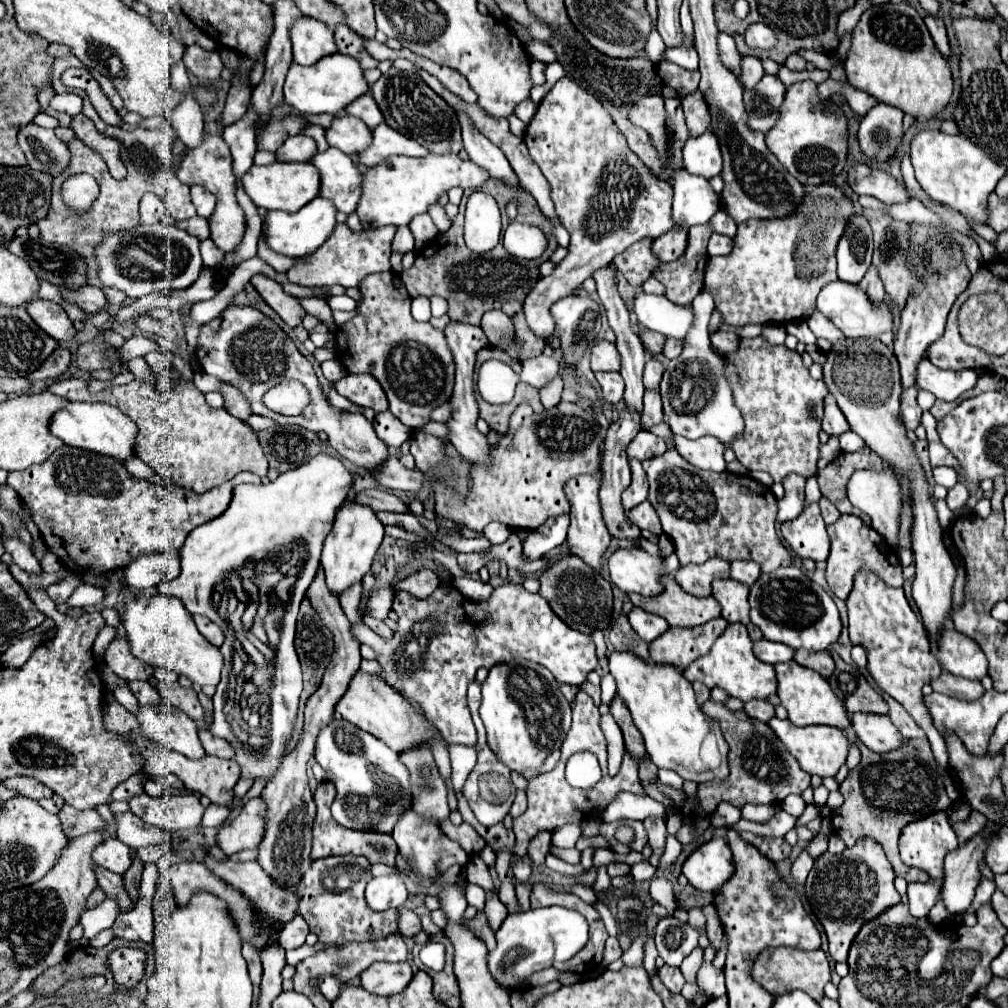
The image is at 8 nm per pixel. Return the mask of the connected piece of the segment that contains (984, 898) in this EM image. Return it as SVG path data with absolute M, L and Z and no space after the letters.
M982 879L982 883L980 883L978 889L976 889L976 897L974 897L974 901L972 901L972 907L968 907L966 913L976 913L980 907L988 905L988 903L990 903L990 897L992 897L992 893L994 893L994 889L996 889L994 881Z

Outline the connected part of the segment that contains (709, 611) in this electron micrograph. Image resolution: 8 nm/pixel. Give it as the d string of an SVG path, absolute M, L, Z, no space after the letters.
M672 575L664 579L664 587L664 593L656 597L642 597L632 593L630 599L636 607L664 617L672 627L696 627L722 615L720 603L714 597L700 599L686 593Z

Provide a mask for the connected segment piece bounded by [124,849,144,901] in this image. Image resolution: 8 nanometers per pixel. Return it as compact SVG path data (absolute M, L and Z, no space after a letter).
M132 849L132 855L134 855L134 863L132 867L124 873L124 887L128 891L128 895L138 901L138 889L140 889L140 879L142 879L142 871L144 871L144 863L136 857L136 851Z

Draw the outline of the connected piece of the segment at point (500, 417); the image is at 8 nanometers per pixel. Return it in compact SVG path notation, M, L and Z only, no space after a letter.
M518 383L516 395L514 395L514 399L512 399L508 405L490 405L490 403L486 403L484 399L478 399L478 405L480 405L480 417L488 423L490 429L494 429L494 431L500 433L500 435L506 433L510 413L512 413L522 401L528 399L528 391L526 391L524 385L526 385L526 383Z

